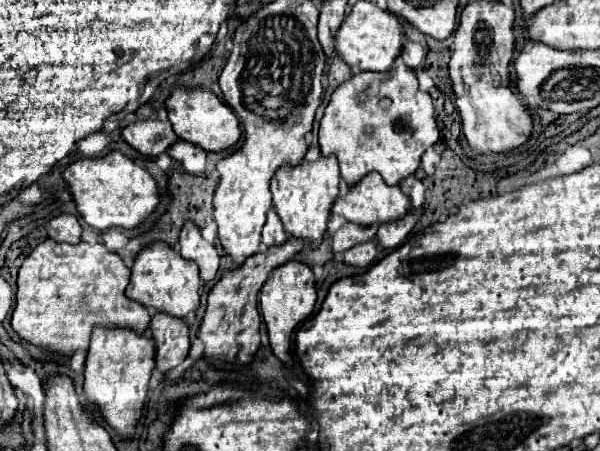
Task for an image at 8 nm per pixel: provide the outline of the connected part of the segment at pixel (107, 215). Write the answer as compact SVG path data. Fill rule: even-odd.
M117 150L101 158L75 160L65 168L63 180L67 182L69 192L77 204L77 212L91 228L99 232L109 228L135 228L159 204L157 184L151 174Z

